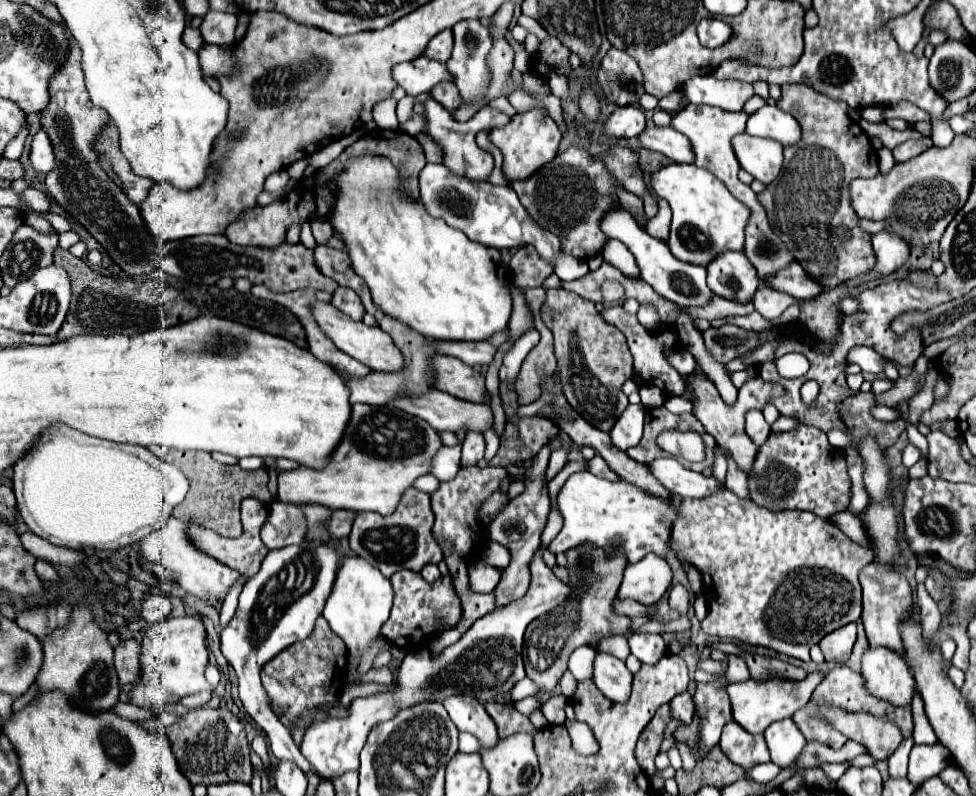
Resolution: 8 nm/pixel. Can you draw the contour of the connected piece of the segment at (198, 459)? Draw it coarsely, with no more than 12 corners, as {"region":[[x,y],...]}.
{"region":[[206,451],[164,459],[190,481],[182,521],[240,537],[240,501],[272,499],[268,471],[222,465]]}

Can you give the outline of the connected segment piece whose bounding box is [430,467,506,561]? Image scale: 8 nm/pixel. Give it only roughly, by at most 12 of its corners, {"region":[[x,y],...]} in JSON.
{"region":[[460,467],[430,495],[434,537],[468,561],[504,467]]}

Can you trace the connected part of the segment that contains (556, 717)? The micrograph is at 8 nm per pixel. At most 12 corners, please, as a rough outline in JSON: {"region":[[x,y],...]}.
{"region":[[552,695],[542,705],[550,725],[564,725],[568,699]]}

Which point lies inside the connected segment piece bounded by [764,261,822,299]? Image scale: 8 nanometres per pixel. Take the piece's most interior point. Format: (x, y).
(793, 280)

